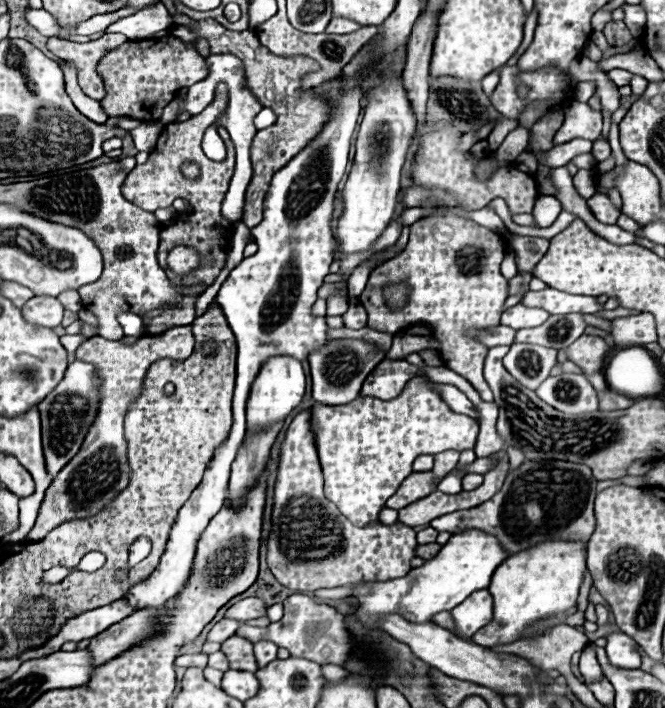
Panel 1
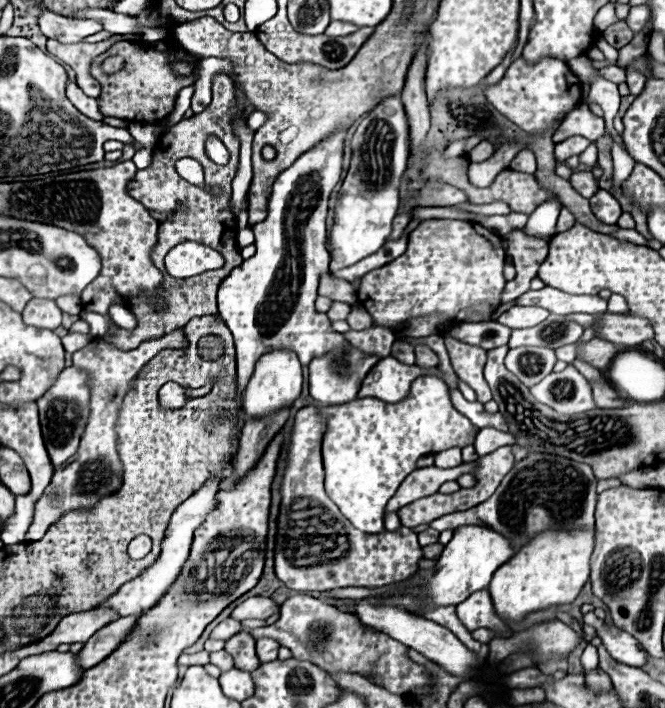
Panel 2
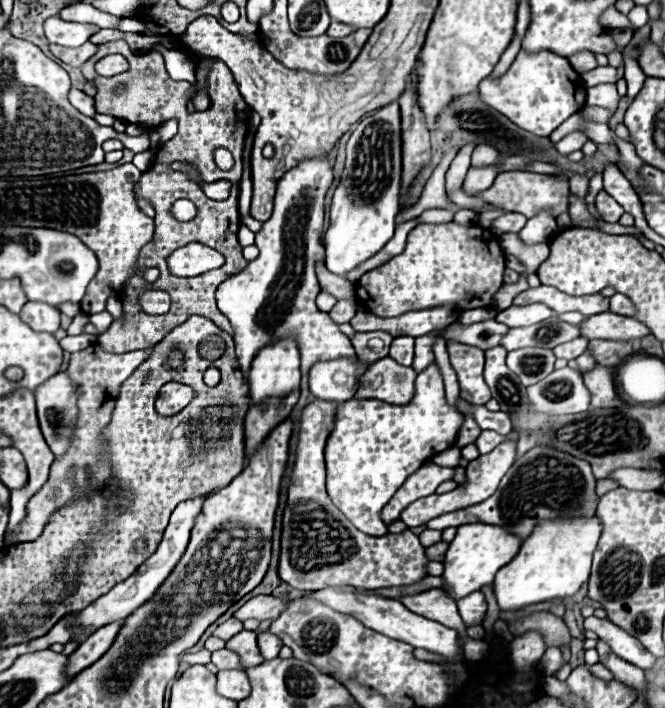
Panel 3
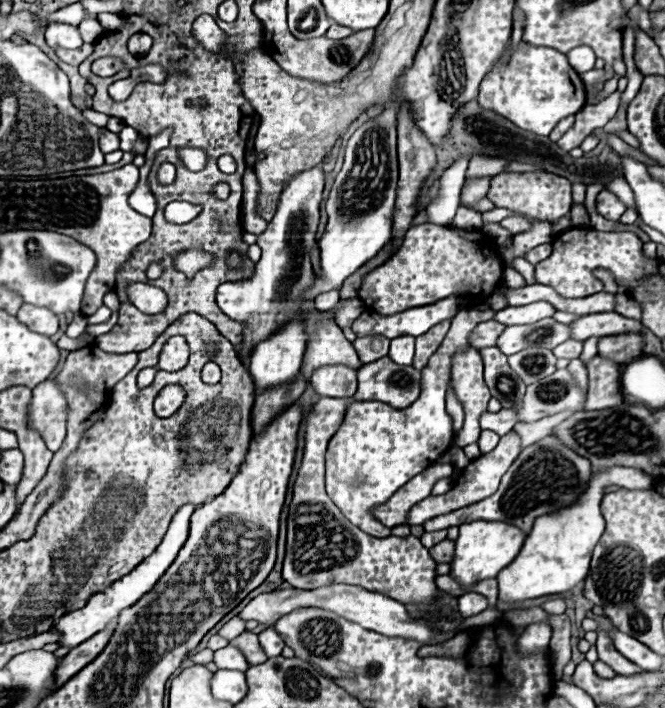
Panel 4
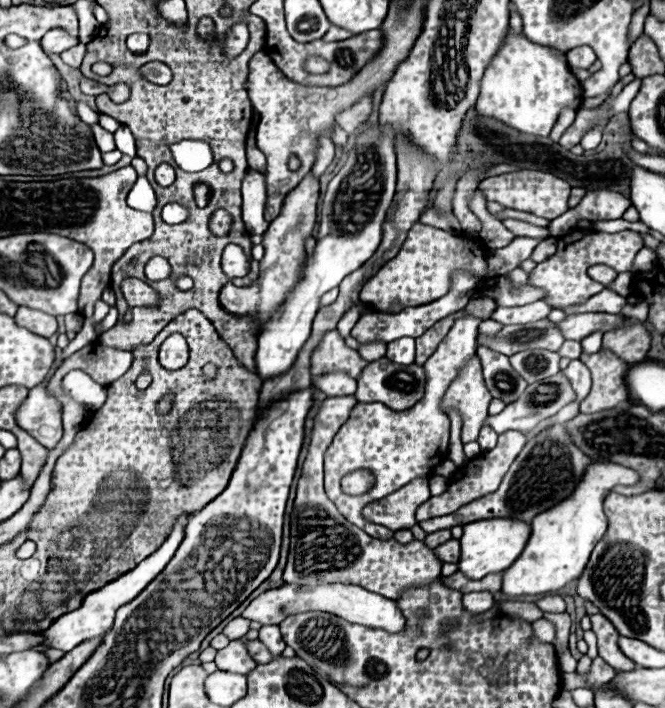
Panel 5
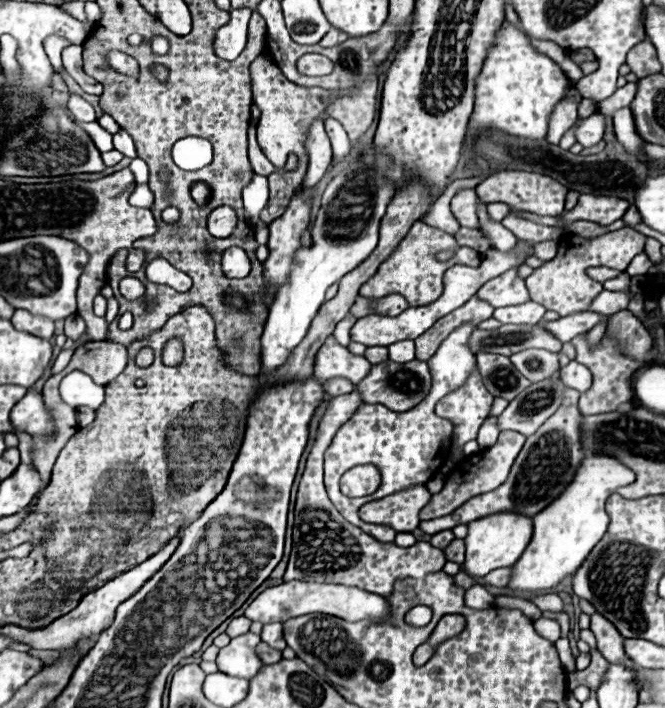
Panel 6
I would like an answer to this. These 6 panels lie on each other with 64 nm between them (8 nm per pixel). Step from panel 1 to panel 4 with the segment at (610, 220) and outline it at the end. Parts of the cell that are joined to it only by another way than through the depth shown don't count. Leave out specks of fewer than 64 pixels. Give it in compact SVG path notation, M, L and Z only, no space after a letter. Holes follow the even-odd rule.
M602 190L596 198L596 208L598 208L598 214L604 216L606 220L612 220L612 222L618 222L618 218L626 212L626 206L608 190Z

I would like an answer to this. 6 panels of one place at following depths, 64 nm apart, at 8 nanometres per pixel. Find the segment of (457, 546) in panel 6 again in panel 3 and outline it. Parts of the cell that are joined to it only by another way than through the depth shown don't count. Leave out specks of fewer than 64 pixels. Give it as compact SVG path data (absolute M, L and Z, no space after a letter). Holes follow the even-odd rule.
M438 542L438 544L434 544L434 546L428 546L428 548L426 548L426 556L428 556L428 560L442 562L442 558L444 558L446 550L448 550L448 542Z

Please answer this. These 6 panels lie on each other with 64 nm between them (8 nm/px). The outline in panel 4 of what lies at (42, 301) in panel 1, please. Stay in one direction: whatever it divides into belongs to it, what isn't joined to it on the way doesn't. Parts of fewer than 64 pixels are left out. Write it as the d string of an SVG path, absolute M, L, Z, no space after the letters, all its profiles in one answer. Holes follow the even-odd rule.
M24 304L18 310L18 320L22 320L22 324L26 324L30 330L38 334L52 336L58 332L58 316L52 310L42 308L42 306Z

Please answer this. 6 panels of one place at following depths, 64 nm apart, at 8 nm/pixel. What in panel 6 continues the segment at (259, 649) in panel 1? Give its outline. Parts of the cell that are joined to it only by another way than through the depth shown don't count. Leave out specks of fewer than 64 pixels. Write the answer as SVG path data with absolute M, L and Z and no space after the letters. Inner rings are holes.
M276 622L276 624L264 624L262 628L262 642L266 642L268 646L276 648L276 650L284 650L286 648L286 642L282 638L282 624Z

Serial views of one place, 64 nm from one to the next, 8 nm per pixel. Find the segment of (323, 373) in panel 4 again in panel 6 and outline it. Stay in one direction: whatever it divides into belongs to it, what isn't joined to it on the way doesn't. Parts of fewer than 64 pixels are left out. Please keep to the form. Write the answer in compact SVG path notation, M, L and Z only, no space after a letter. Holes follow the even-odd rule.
M330 378L330 380L326 380L326 382L322 382L322 386L324 386L324 390L326 390L326 394L328 396L342 396L342 394L350 394L356 386L350 382L350 380L346 380L346 378Z

